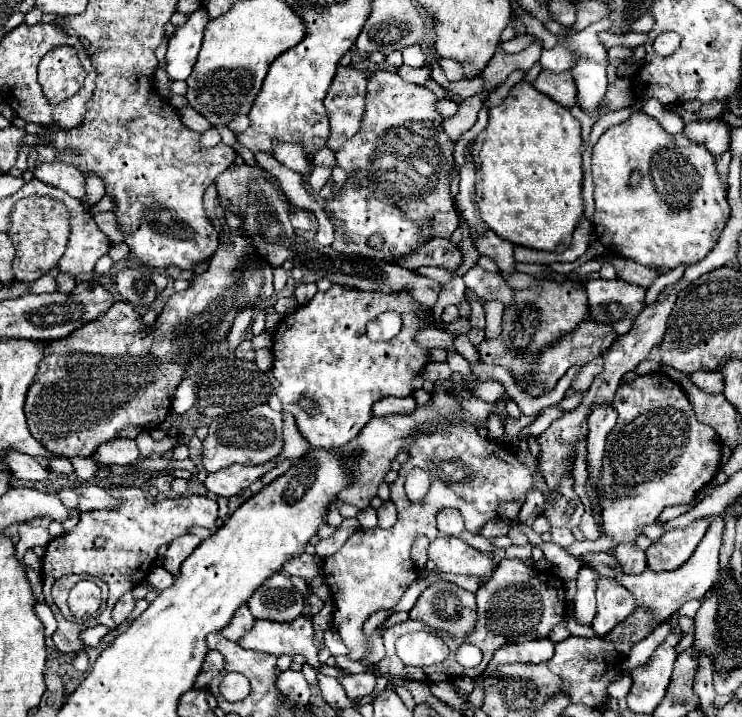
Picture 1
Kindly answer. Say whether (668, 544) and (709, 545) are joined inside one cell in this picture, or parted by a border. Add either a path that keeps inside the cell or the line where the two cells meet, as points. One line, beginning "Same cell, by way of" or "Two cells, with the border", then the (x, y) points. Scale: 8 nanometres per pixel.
Two cells, with the border (647, 569), (657, 573), (678, 570), (686, 560), (690, 559), (700, 540), (706, 535), (706, 530), (710, 527), (712, 517)

